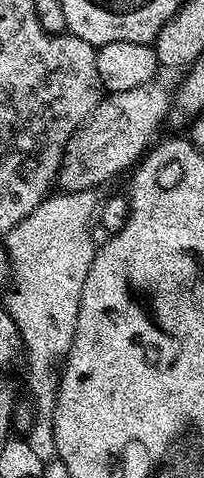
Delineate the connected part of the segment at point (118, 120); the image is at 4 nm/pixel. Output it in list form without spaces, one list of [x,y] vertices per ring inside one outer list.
[[[150,82],[143,86],[135,86],[135,90],[123,90],[122,92],[108,93],[99,103],[89,119],[74,132],[65,148],[65,158],[61,162],[61,168],[57,172],[56,187],[62,192],[78,192],[88,188],[100,189],[101,184],[108,182],[112,176],[120,172],[128,173],[145,155],[147,149],[154,143],[157,131],[161,123],[171,116],[171,92],[158,82]]]

